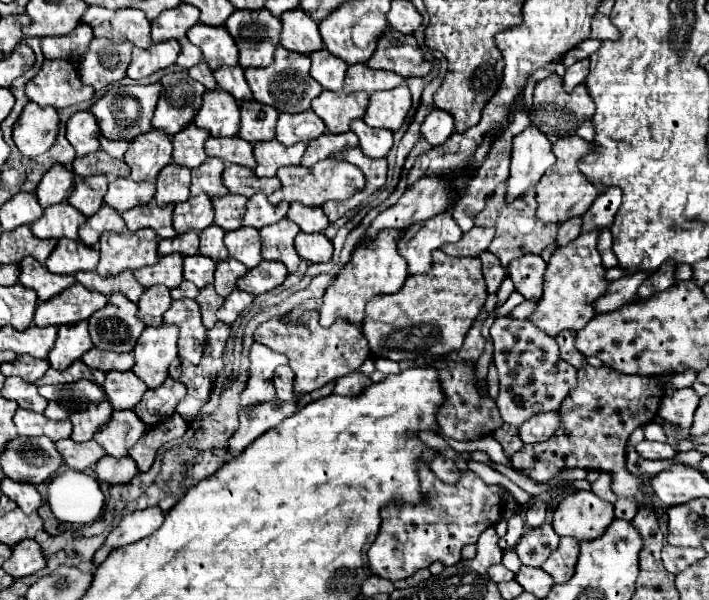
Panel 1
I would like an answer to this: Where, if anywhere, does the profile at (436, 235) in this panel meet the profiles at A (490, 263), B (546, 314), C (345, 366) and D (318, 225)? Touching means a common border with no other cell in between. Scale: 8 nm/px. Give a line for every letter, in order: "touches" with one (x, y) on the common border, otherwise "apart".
A: apart
B: apart
C: apart
D: apart

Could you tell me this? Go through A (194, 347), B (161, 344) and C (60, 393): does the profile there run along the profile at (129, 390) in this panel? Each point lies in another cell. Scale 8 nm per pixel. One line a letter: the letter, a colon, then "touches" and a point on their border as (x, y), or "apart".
A: apart
B: touches (140, 378)
C: touches (107, 397)

